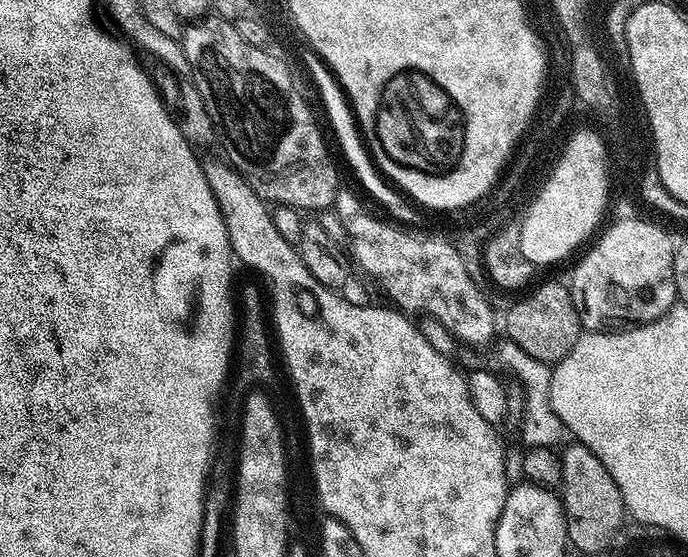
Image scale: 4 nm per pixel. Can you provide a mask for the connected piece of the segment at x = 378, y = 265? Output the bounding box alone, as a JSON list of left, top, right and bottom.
[334,191,498,346]

